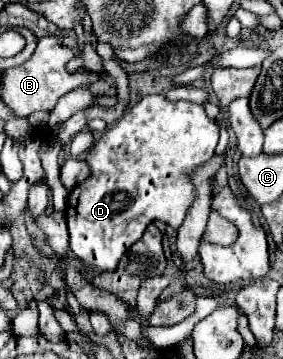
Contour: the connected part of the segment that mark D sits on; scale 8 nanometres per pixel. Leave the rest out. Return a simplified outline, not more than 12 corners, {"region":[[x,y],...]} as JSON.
{"region":[[148,95],[84,161],[70,251],[116,269],[152,221],[180,227],[218,125]]}

